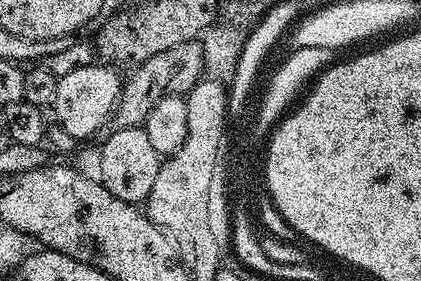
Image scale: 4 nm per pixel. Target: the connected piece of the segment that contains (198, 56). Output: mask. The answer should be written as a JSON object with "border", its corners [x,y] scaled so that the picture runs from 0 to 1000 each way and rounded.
{"border":[[[470,139],[418,157],[361,196],[361,206],[321,235],[311,249],[314,267],[297,278],[280,374],[257,438],[259,463],[271,470],[335,448],[380,352],[439,342],[456,306],[470,299],[485,256],[482,160]]]}

